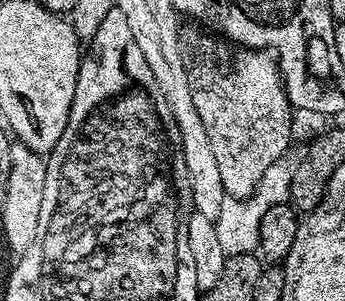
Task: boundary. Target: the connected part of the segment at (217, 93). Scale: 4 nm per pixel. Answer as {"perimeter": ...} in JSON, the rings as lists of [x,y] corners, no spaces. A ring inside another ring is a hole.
{"perimeter":[[[196,23],[185,24],[180,26],[177,38],[181,44],[183,67],[187,71],[187,87],[191,87],[195,111],[199,111],[199,119],[203,119],[203,128],[211,141],[211,152],[217,160],[223,187],[230,197],[249,197],[257,190],[259,179],[263,179],[267,167],[278,164],[289,149],[294,114],[289,96],[285,94],[285,85],[281,82],[281,70],[268,52],[238,47]]]}

